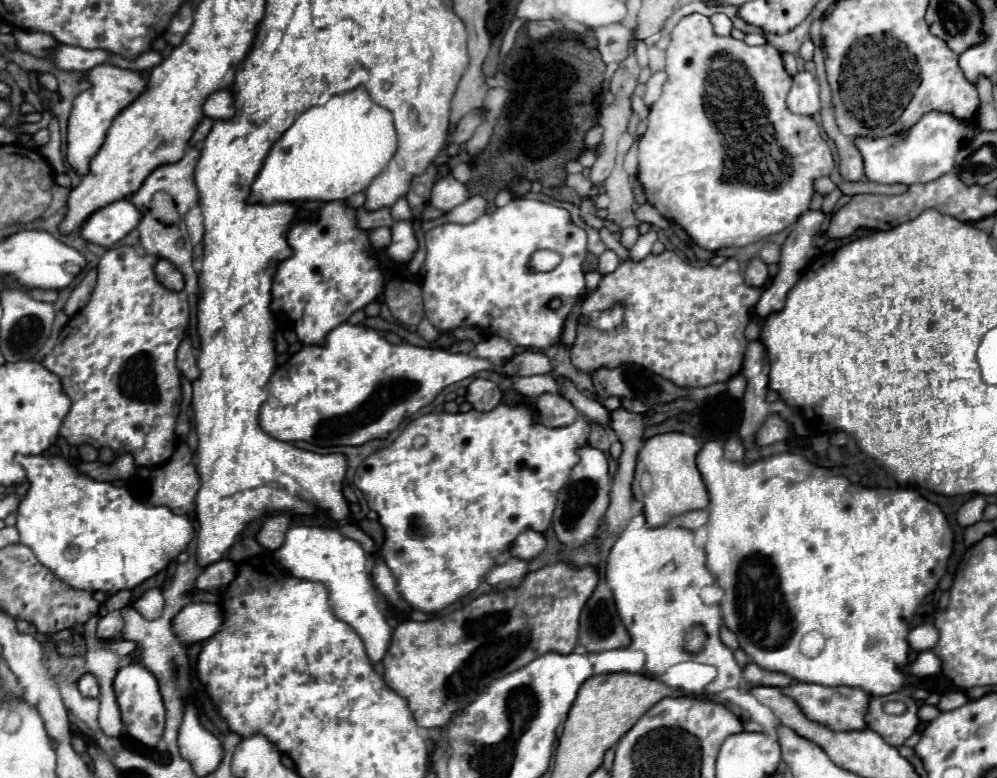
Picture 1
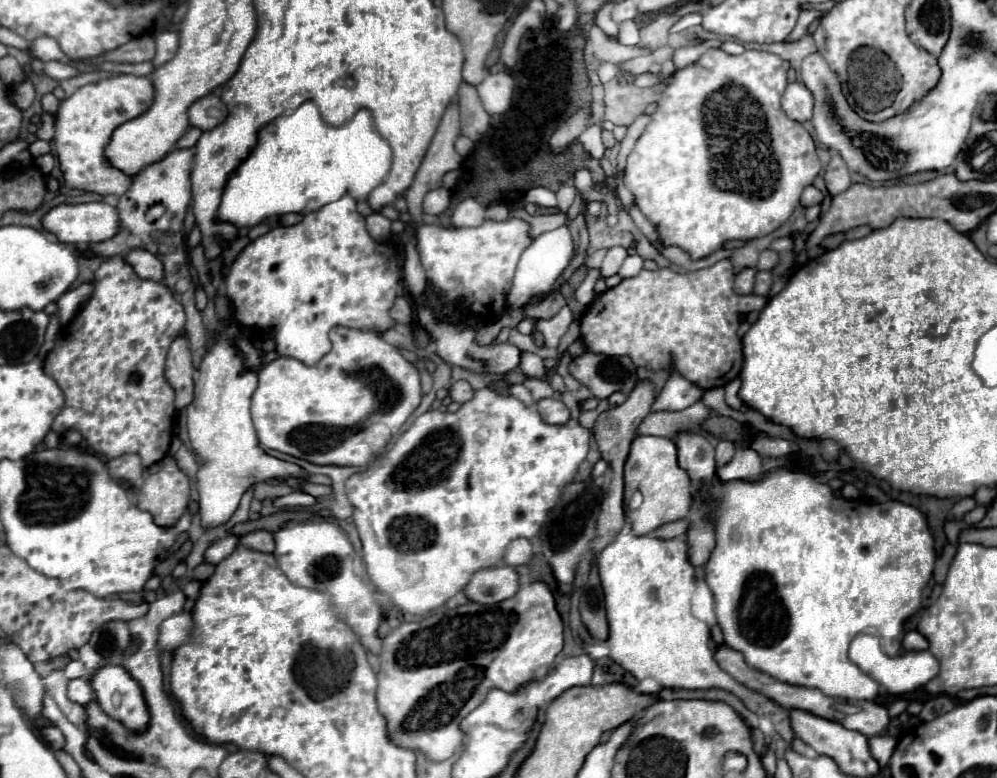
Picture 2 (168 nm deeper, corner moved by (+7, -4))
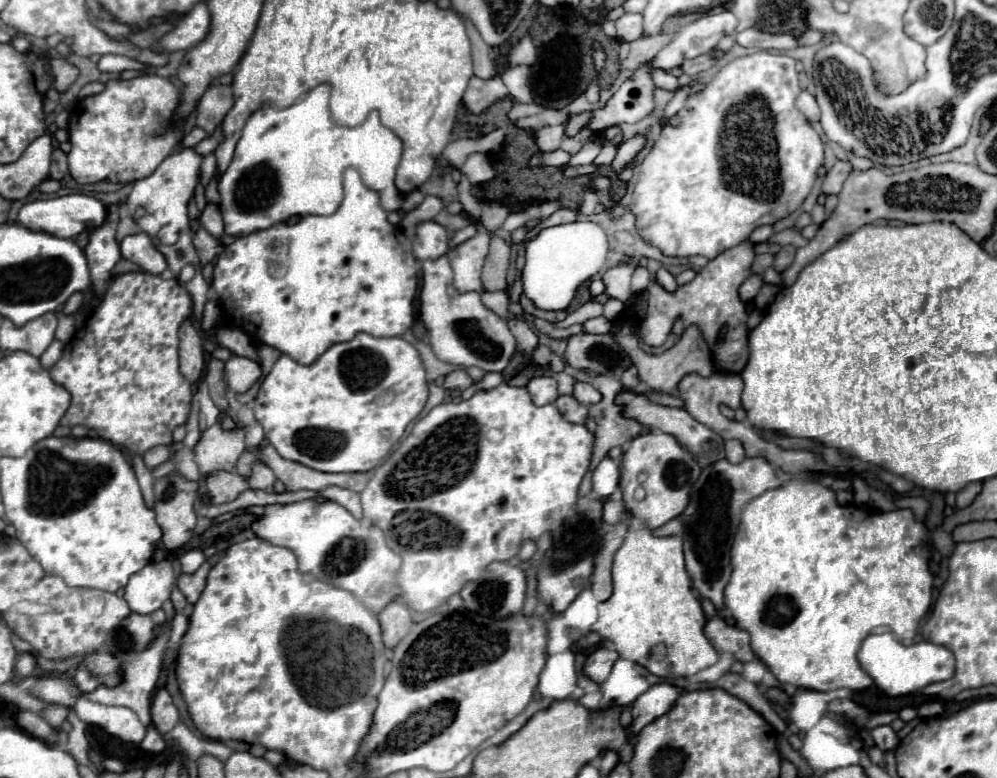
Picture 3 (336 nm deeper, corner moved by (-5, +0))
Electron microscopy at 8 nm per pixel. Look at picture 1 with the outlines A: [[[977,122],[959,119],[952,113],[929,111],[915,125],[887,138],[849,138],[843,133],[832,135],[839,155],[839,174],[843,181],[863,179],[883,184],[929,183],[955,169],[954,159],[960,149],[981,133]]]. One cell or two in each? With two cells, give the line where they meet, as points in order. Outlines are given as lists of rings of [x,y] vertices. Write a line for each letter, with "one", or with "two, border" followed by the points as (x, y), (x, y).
A: two, border (853, 138), (854, 146), (863, 161), (863, 174), (865, 178)

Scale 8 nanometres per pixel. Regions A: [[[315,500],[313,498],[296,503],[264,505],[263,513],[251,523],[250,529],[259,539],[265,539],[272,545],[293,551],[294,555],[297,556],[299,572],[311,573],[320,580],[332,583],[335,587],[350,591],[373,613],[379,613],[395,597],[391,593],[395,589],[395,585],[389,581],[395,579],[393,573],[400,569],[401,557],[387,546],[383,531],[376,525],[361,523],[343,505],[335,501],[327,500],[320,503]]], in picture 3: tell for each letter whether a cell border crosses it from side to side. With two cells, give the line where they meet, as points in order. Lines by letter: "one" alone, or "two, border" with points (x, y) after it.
A: one

